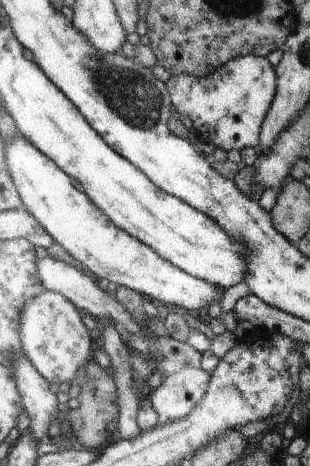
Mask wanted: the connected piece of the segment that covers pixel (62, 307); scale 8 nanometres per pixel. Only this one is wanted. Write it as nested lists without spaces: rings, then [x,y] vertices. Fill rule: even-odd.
[[[42,291],[27,301],[19,313],[18,334],[26,358],[47,383],[59,384],[65,390],[71,385],[79,364],[91,360],[91,338],[77,310],[63,295]]]

